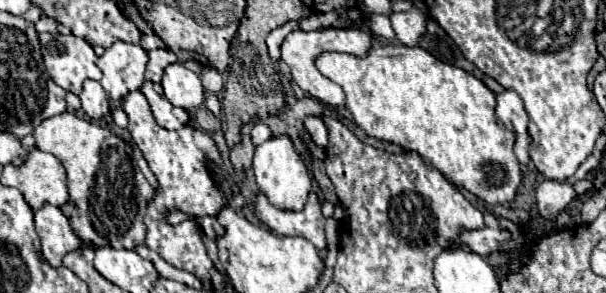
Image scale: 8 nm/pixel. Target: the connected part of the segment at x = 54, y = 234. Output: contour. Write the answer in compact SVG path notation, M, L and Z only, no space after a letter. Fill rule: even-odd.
M45 204L41 210L35 212L35 230L41 238L43 258L53 268L61 266L65 254L83 246L83 242L71 232L69 220L57 206Z

